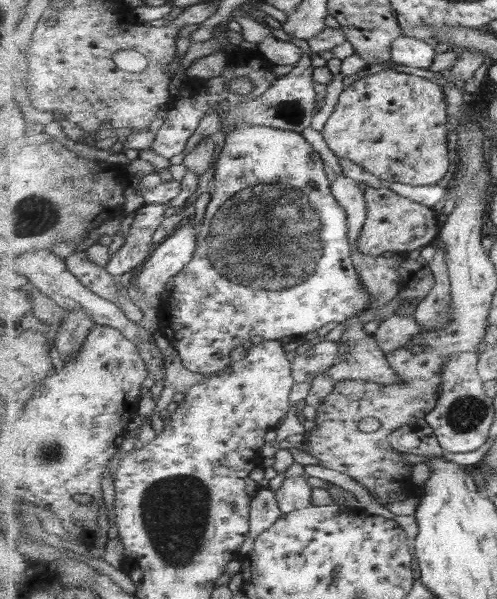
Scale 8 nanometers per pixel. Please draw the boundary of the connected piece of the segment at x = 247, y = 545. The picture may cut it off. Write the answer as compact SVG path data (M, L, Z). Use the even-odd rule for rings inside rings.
M262 489L257 497L254 497L251 505L249 537L242 545L241 553L250 552L254 548L256 539L284 515L285 513L280 510L275 492L269 489Z

